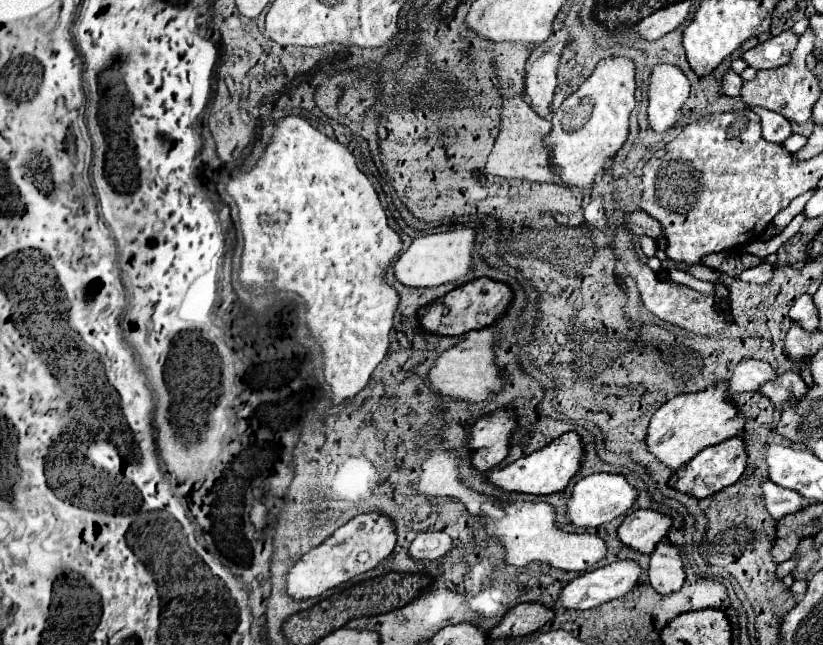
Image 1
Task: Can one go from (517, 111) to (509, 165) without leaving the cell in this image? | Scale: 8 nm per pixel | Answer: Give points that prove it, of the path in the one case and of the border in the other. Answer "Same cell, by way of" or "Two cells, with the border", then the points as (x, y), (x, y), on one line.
Same cell, by way of (522, 138)

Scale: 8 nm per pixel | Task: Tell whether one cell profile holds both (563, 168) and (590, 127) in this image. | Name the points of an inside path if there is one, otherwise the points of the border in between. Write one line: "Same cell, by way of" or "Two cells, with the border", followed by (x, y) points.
Same cell, by way of (583, 152)

